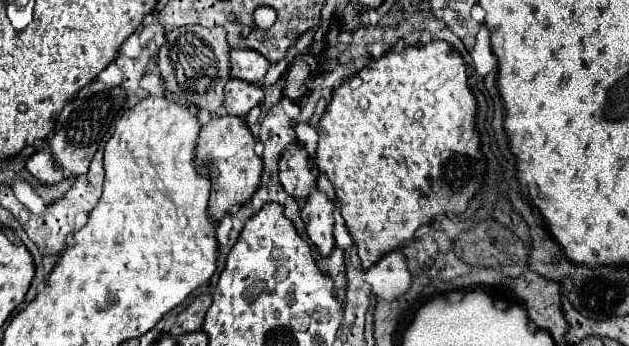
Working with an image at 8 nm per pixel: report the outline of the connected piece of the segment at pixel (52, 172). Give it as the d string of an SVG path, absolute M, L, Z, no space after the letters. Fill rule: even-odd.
M48 147L42 149L42 151L38 151L38 153L34 153L34 155L28 159L26 169L28 169L40 183L44 183L44 185L54 185L54 183L58 183L58 181L64 179L64 171L58 169L58 165L56 165L56 161L54 161L54 157L52 157L52 153L50 153Z

